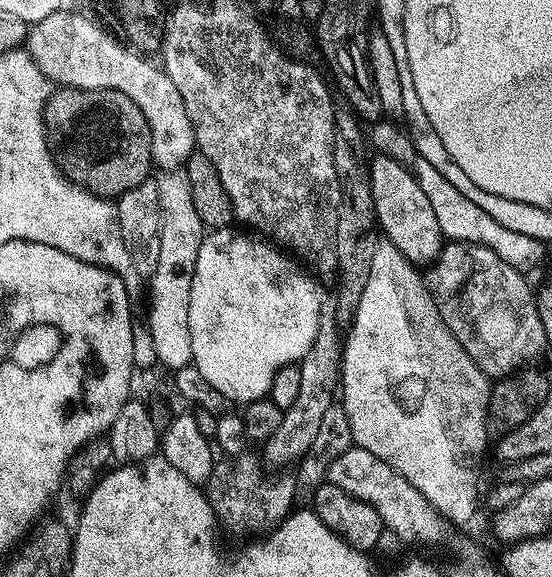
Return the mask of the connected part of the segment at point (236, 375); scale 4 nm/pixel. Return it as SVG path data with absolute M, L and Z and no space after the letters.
M242 228L234 229L210 230L202 239L200 252L196 256L196 272L192 276L192 292L188 304L188 328L192 332L192 356L194 357L192 364L198 369L200 376L204 376L204 380L208 380L208 384L212 384L212 388L216 388L216 392L224 392L224 396L231 404L238 404L238 402L247 404L258 399L265 399L269 395L272 380L276 376L276 372L280 372L280 368L301 362L308 352L308 348L312 348L312 344L316 340L324 306L322 306L322 290L318 287L317 282L319 279L313 273L307 272L293 257L287 256L277 245L271 244L265 237L255 236Z

